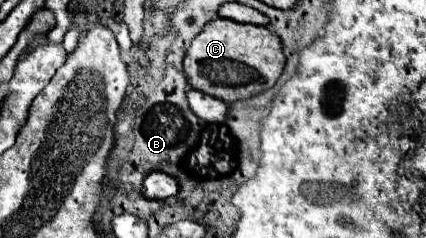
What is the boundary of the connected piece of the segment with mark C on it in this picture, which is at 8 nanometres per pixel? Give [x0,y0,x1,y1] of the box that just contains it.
[184,18,286,102]

